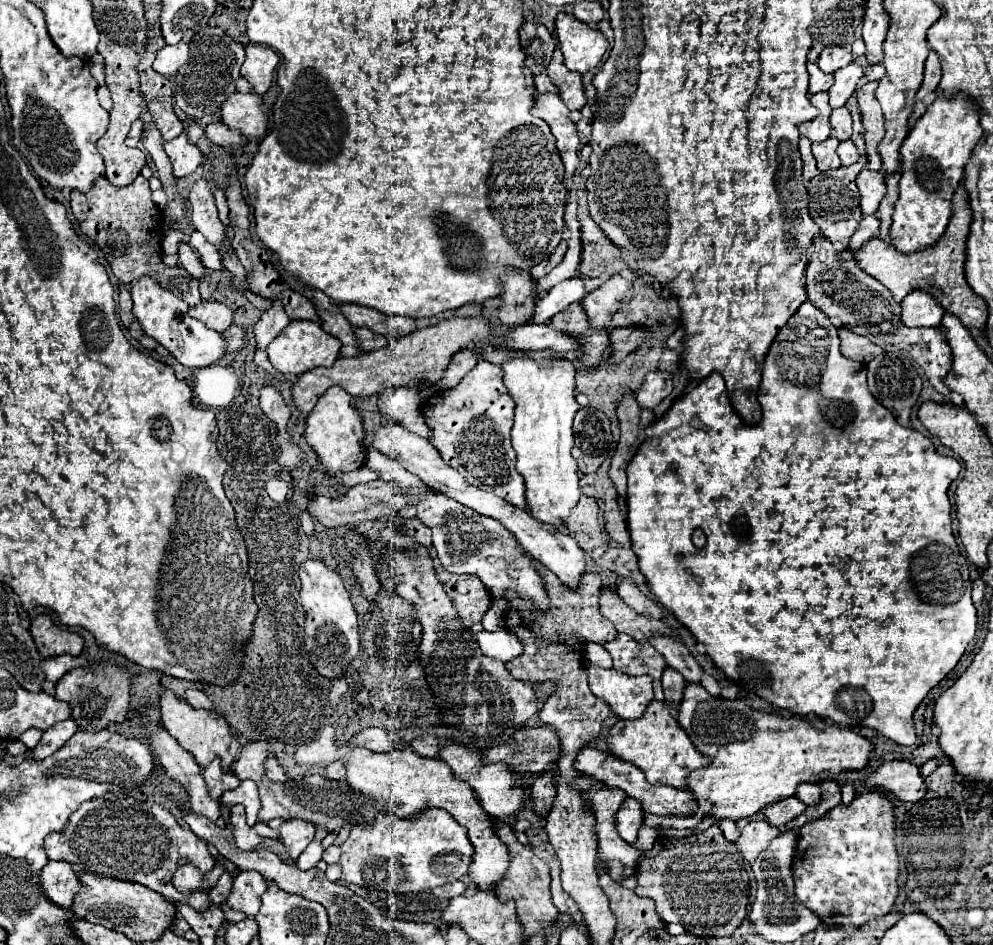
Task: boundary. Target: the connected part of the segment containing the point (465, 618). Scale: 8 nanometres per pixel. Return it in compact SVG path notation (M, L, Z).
M426 540L426 544L430 548L438 578L444 584L448 596L454 600L460 620L466 626L482 622L482 616L488 610L490 600L492 600L486 586L476 576L456 576L456 574L450 574L450 572L442 570L442 564L438 562L438 556L436 556L436 550L434 550L432 542Z

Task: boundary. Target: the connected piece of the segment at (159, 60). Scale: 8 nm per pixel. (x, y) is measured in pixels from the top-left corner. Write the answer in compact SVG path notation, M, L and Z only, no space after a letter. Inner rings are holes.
M178 42L174 46L164 46L156 54L154 70L164 76L172 76L178 72L182 64L188 62L188 54L190 54L190 42Z

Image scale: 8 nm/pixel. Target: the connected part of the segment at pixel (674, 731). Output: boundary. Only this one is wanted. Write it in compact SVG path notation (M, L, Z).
M652 700L640 718L618 720L608 730L606 744L618 760L638 766L646 774L646 780L650 784L666 784L674 788L684 788L686 776L692 770L708 764L708 758L700 756L700 752L692 746L692 740L688 738L688 734L674 720L668 704L658 702L658 700Z

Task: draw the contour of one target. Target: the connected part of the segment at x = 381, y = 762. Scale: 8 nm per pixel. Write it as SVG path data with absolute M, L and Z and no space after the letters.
M326 726L314 742L300 746L294 752L294 760L298 764L320 768L326 768L328 764L340 760L346 768L346 784L352 790L372 798L380 808L388 808L398 818L410 818L412 814L418 814L420 810L430 806L448 810L456 818L456 822L468 830L468 838L476 850L472 870L468 872L470 880L476 882L480 890L488 890L506 874L508 850L504 842L500 842L500 838L494 834L492 818L484 814L484 808L476 802L476 796L472 794L472 788L466 782L460 782L456 776L452 776L444 760L418 756L410 748L376 754L362 746L352 746L350 742L340 744L334 734L334 726Z

